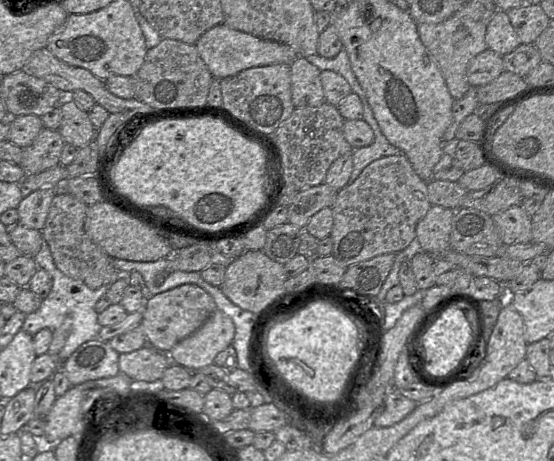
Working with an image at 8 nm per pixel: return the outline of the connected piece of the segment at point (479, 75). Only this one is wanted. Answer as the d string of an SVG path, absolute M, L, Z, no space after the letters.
M487 48L470 61L467 80L470 86L482 86L495 80L503 71L503 56Z

